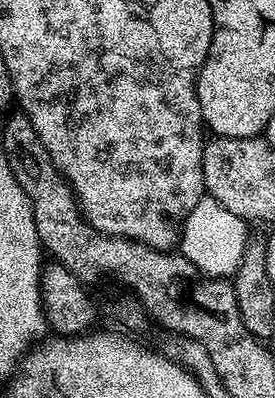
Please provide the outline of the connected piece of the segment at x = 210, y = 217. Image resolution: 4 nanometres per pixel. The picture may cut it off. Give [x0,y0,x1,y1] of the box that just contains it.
[180,196,247,279]

